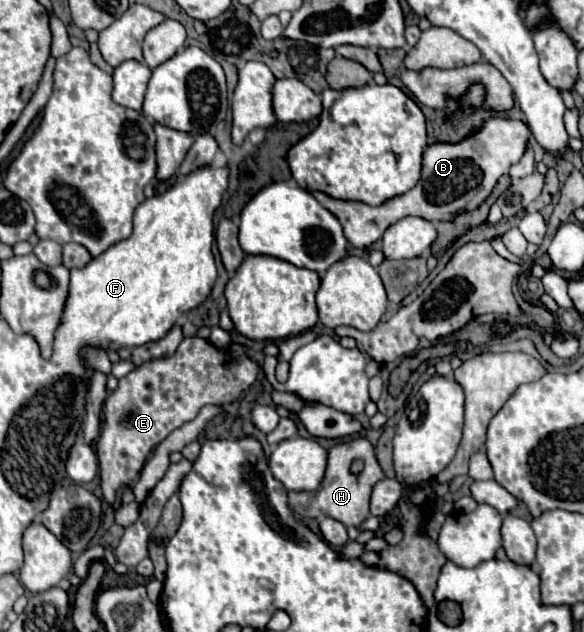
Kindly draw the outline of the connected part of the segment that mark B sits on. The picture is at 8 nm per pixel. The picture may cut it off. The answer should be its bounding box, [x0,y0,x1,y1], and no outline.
[311,118,531,248]

